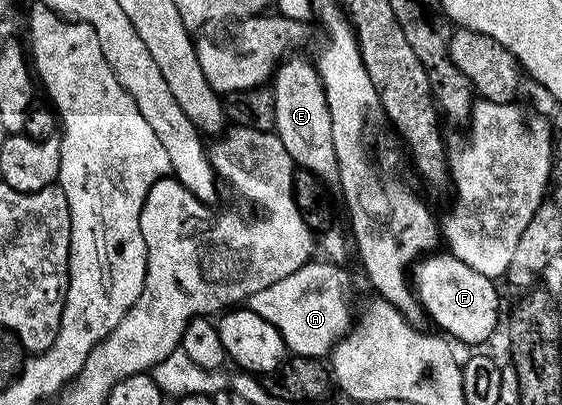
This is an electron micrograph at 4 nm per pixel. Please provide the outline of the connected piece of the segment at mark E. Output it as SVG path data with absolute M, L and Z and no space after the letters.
M297 56L282 60L271 78L275 132L283 147L287 147L287 155L291 155L294 166L311 171L326 186L333 187L338 184L335 139L331 139L331 111L321 85L321 74L316 64Z

